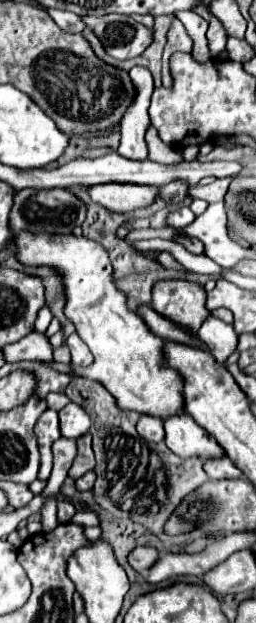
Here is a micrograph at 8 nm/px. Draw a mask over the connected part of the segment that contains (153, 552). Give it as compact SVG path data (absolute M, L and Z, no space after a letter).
M136 547L136 549L130 553L128 561L130 561L130 565L132 565L138 573L144 573L144 571L148 571L148 569L158 561L158 557L160 557L160 553L158 553L158 549L154 549L154 547Z

